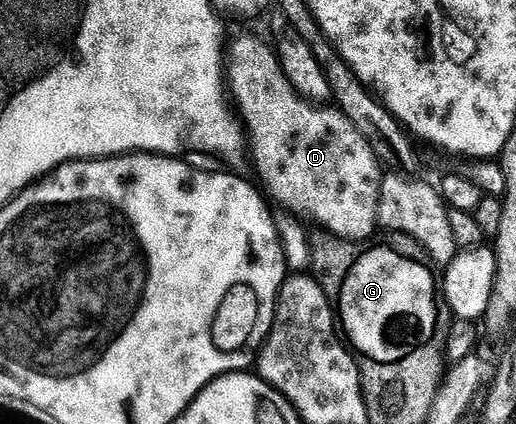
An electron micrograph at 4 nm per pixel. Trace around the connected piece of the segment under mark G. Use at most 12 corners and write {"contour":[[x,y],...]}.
{"contour":[[360,251],[338,323],[356,353],[395,360],[387,321],[413,312],[409,258]]}

